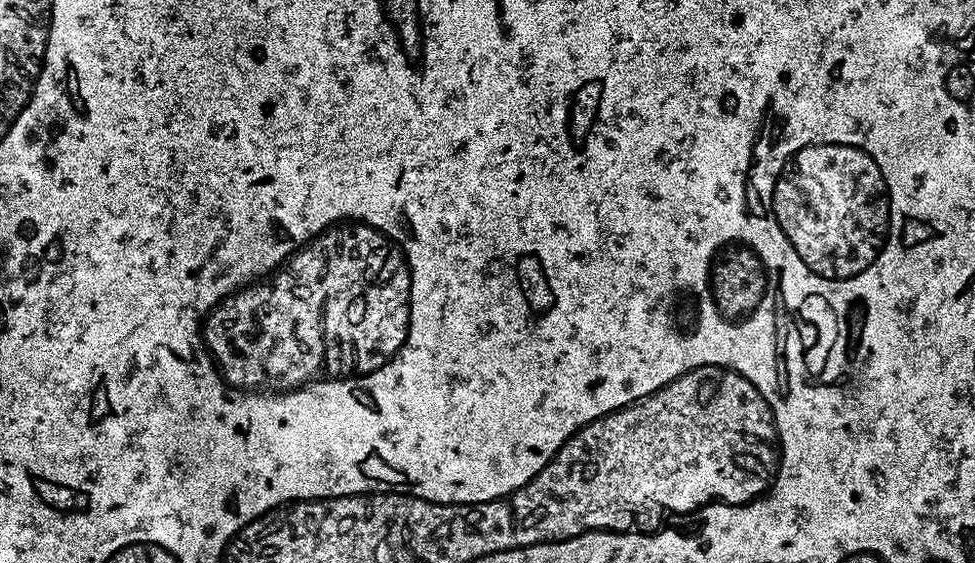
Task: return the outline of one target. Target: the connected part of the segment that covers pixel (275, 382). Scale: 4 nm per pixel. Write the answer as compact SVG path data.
M346 214L344 216L335 216L330 222L330 226L326 226L326 230L319 236L313 236L303 248L292 253L275 272L271 273L267 278L261 278L255 284L247 284L245 288L241 288L238 292L231 292L225 296L220 303L212 307L211 312L196 312L196 320L192 320L192 328L196 328L196 344L200 344L200 352L209 352L220 375L224 377L225 384L241 390L291 390L293 388L302 388L305 384L317 378L343 378L346 376L365 376L374 370L382 370L388 368L388 364L396 364L396 356L400 356L400 352L404 352L404 348L408 348L408 339L412 336L412 287L416 284L416 272L412 269L412 256L408 256L408 248L404 248L404 243L396 240L396 236L392 236L392 232L388 232L388 228L380 228L380 224L372 224L372 220L367 220L364 216L352 216Z

